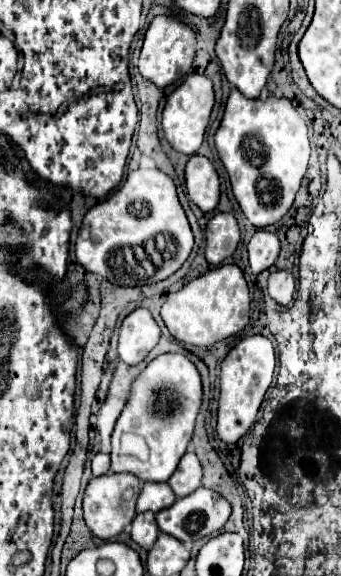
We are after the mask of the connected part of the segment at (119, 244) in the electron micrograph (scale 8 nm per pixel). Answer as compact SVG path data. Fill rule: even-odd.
M137 168L129 172L127 180L121 184L119 190L115 190L109 198L93 206L85 218L83 226L77 234L77 244L75 244L75 256L83 264L85 270L93 274L101 274L103 278L109 278L113 284L119 286L133 286L135 282L127 280L121 276L121 272L113 270L113 260L115 252L121 250L123 246L135 246L143 244L149 238L155 238L159 232L173 236L177 242L177 262L167 262L165 264L165 276L163 280L174 274L181 268L181 264L189 258L193 250L193 234L185 216L185 210L181 208L175 192L173 180L161 172L159 168Z

